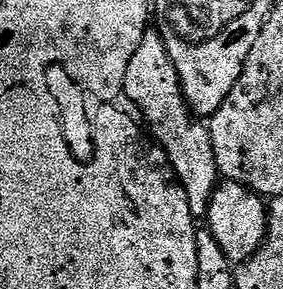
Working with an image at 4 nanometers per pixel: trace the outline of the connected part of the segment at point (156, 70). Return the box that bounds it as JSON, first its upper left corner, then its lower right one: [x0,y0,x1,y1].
[122,29,220,216]

